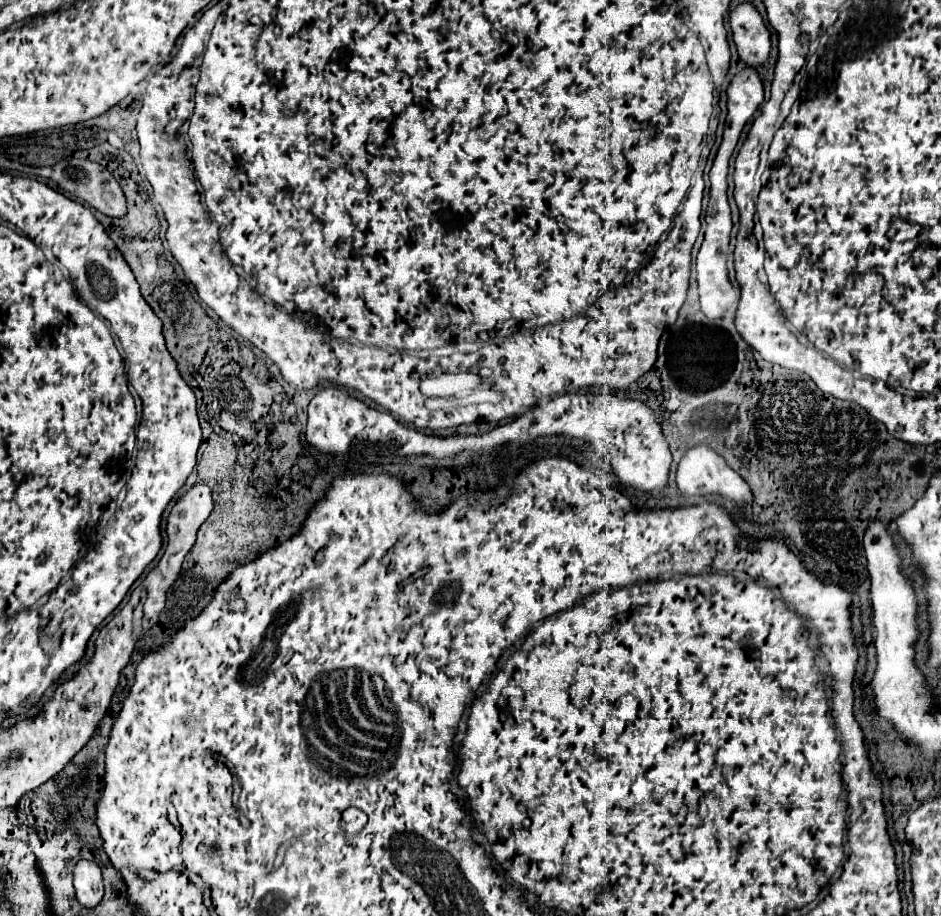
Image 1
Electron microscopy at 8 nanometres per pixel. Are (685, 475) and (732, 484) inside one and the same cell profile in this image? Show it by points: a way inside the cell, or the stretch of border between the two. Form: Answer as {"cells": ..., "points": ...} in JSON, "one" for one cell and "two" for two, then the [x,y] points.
{"cells":"one","points":[[697,477]]}

